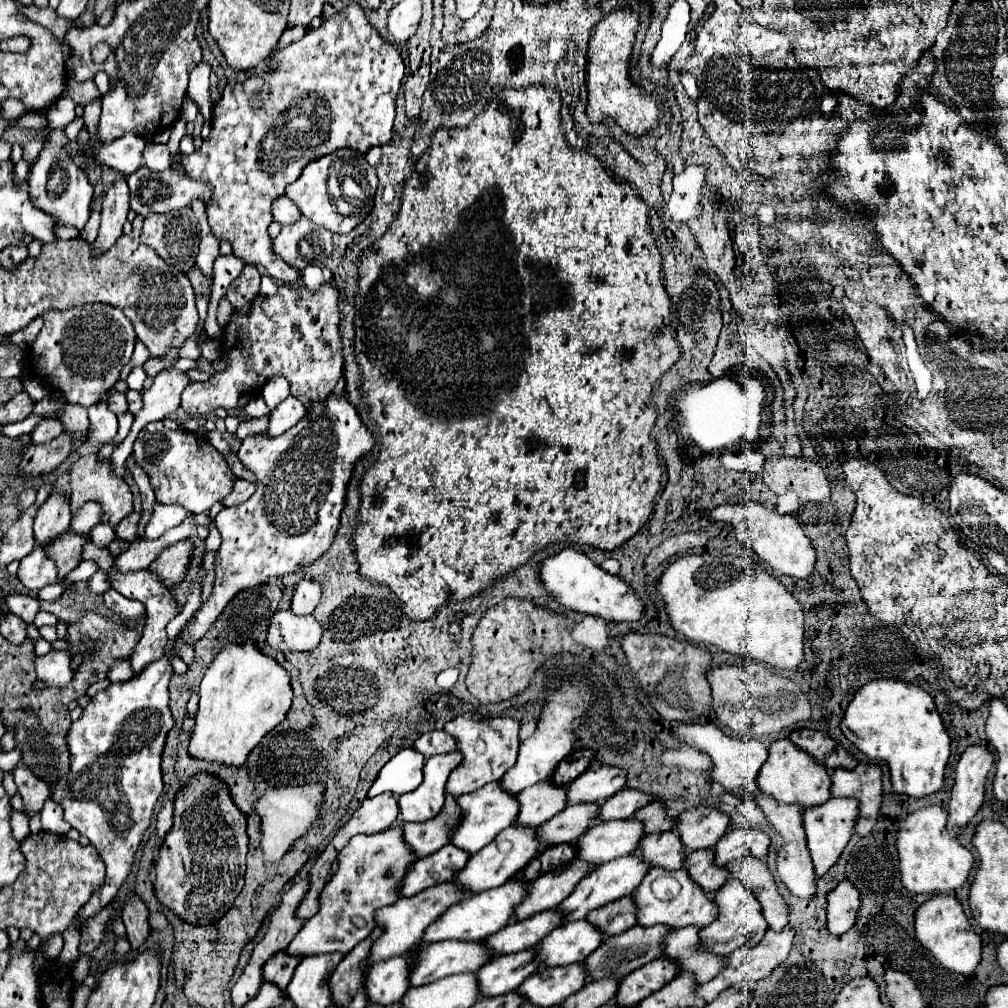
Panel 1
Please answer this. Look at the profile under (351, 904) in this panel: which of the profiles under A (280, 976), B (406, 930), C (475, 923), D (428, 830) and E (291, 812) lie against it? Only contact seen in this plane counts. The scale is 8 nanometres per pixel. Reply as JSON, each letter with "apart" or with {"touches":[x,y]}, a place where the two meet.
{"A":{"touches":[293,955]},"B":{"touches":[381,907]},"C":"apart","D":{"touches":[405,843]},"E":"apart"}

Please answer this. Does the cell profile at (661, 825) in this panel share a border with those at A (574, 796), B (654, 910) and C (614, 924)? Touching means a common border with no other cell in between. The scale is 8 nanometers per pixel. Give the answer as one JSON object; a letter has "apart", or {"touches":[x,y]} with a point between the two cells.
{"A":"apart","B":"apart","C":"apart"}

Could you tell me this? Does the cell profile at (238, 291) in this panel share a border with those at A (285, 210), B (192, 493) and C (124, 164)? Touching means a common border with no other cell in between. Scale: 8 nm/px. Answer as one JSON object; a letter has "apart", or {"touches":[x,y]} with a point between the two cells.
{"A":"apart","B":"apart","C":"apart"}

